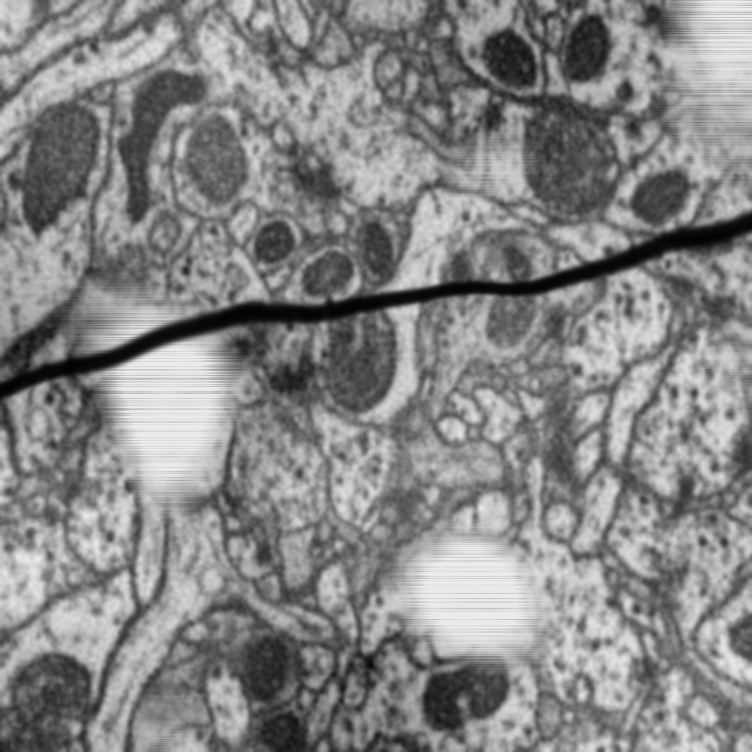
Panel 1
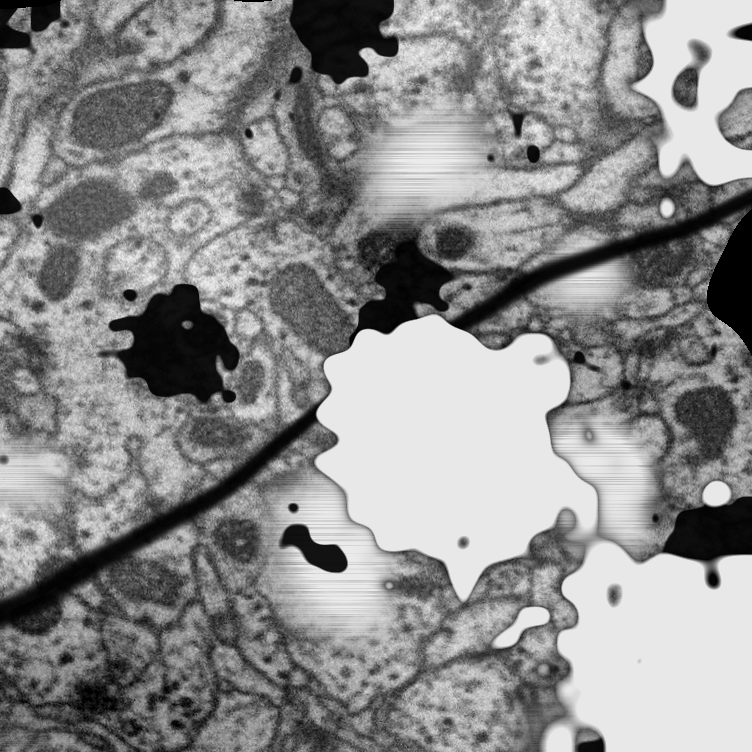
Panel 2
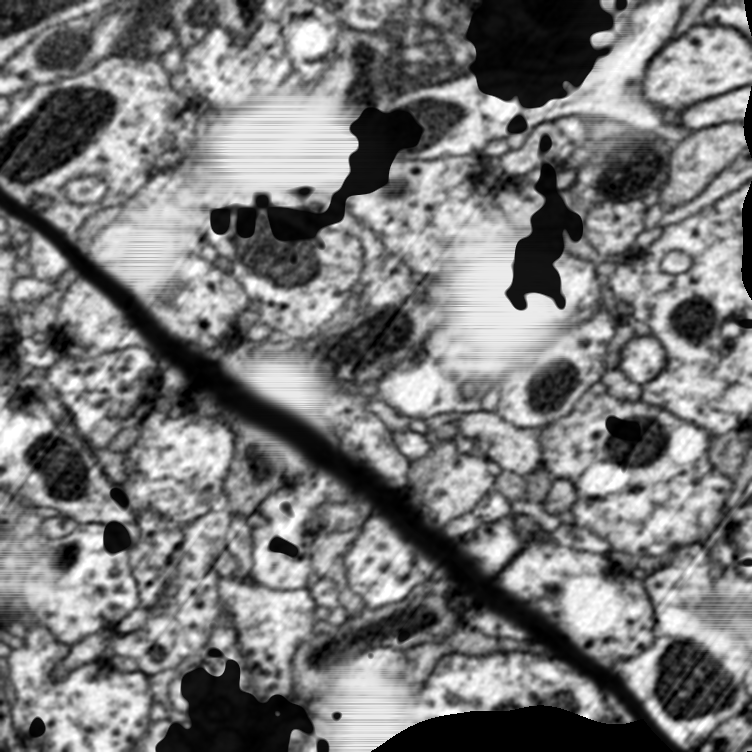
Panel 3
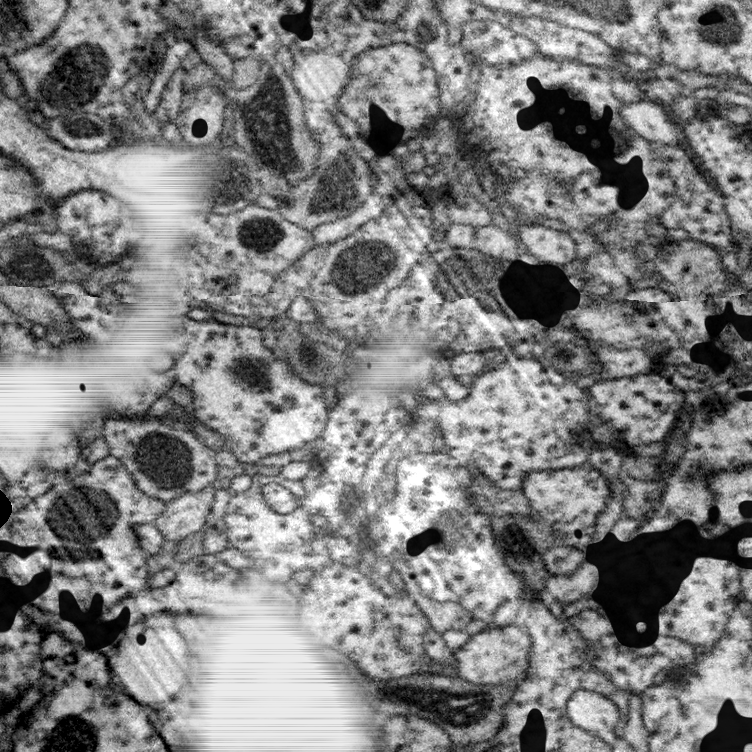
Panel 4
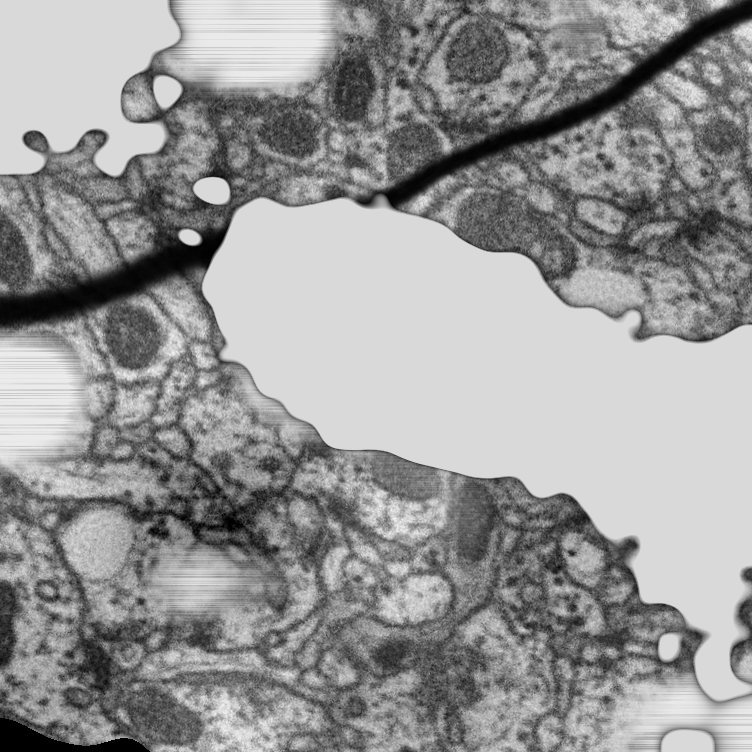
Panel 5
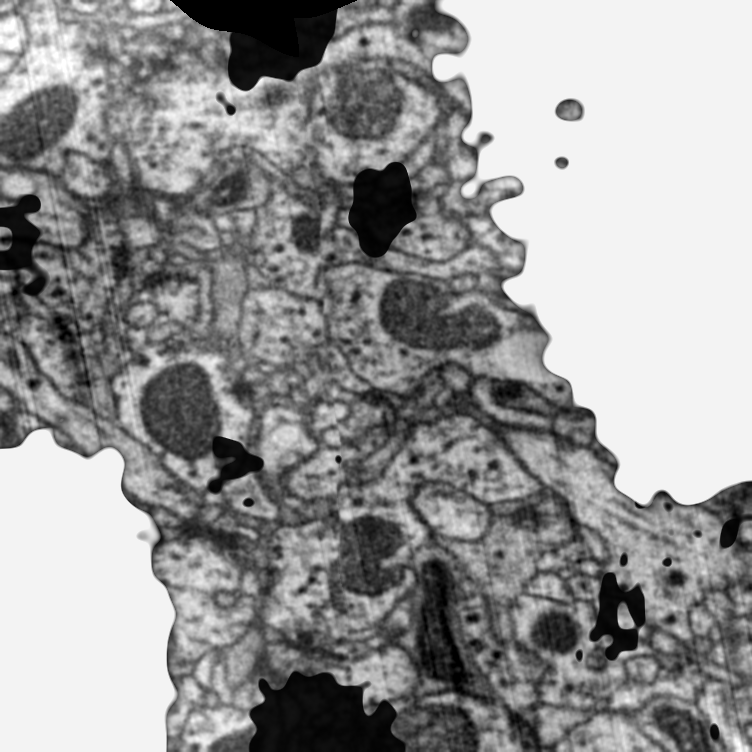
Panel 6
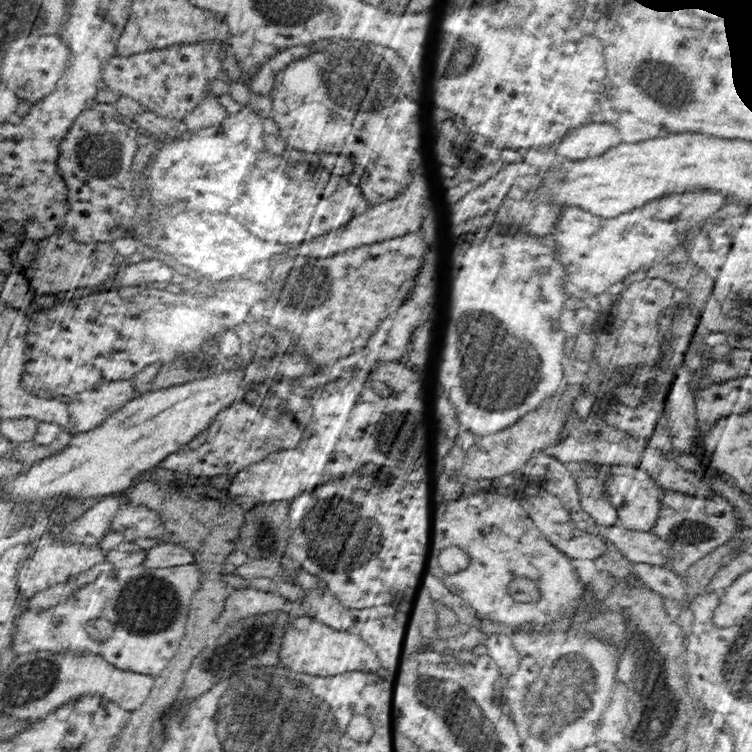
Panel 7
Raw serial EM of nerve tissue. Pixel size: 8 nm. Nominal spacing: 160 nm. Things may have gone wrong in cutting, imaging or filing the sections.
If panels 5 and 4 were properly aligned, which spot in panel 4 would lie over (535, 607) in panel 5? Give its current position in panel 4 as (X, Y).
(596, 636)

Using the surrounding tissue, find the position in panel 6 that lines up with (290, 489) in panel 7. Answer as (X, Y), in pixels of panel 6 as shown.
(418, 514)

